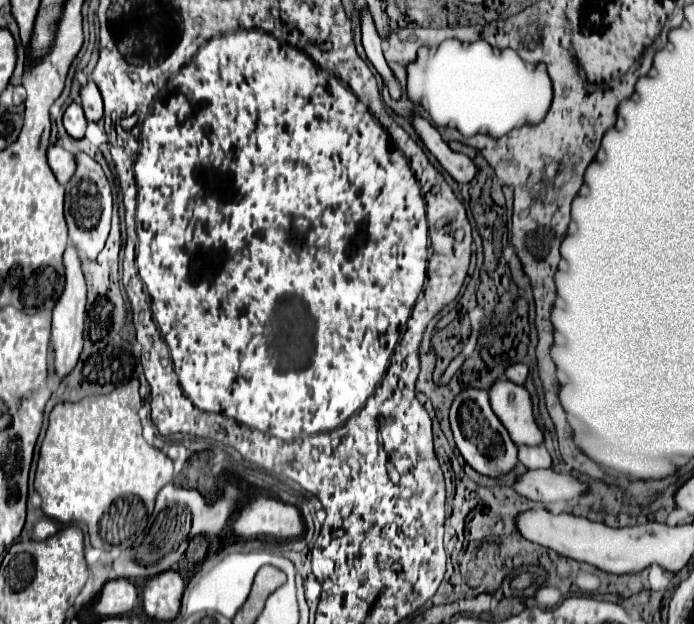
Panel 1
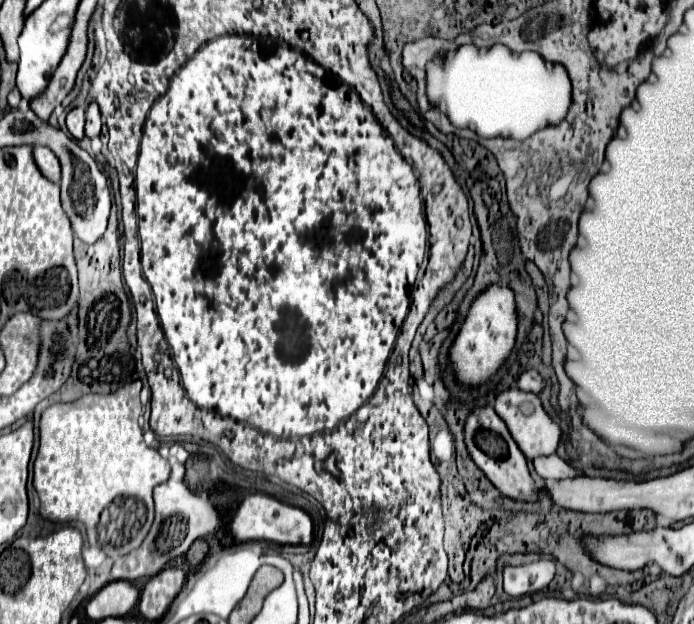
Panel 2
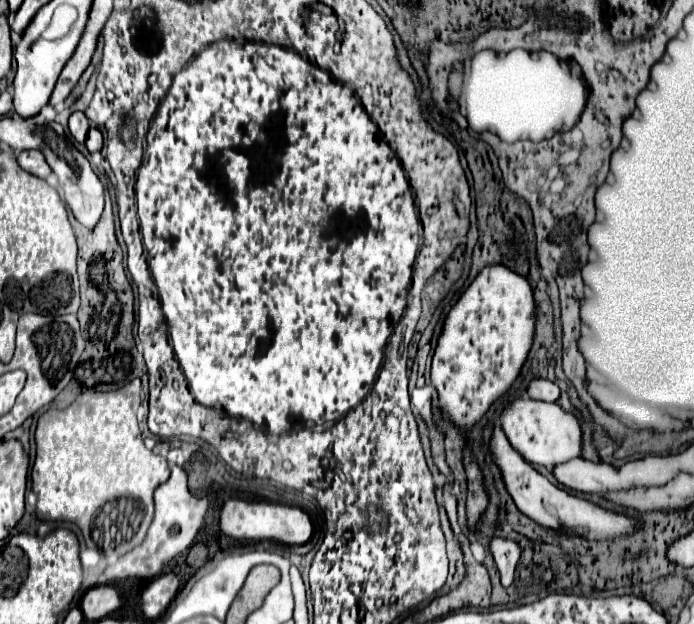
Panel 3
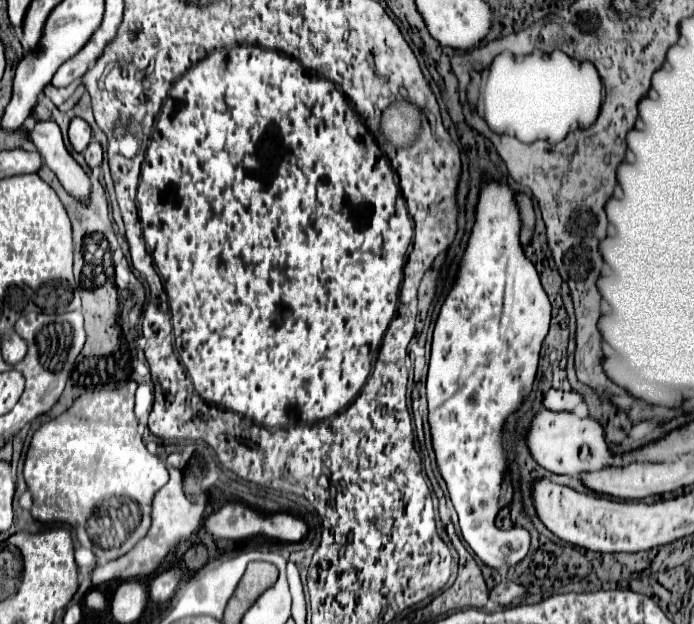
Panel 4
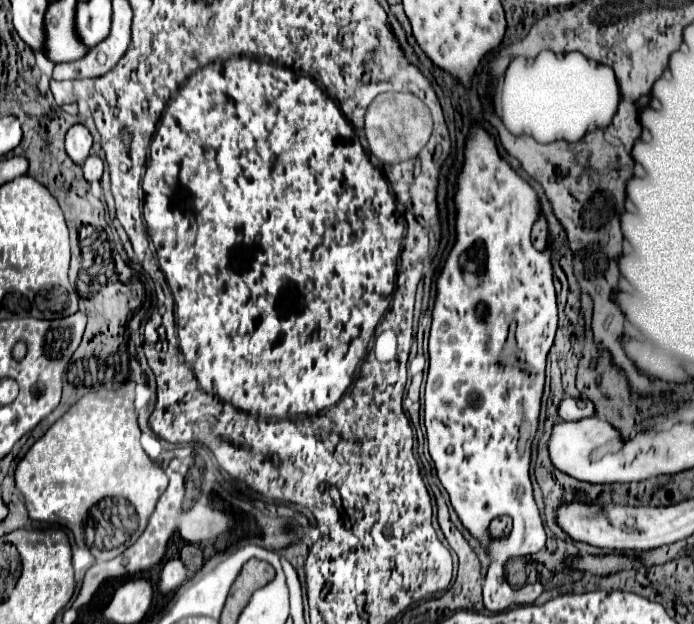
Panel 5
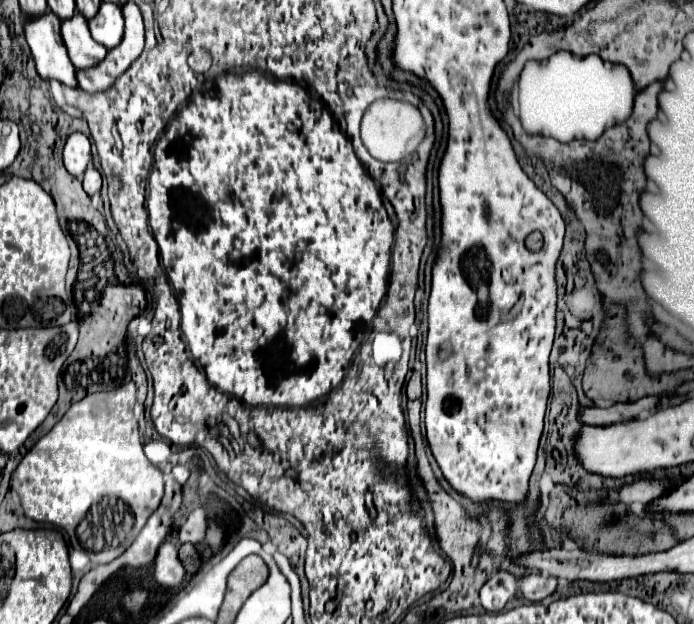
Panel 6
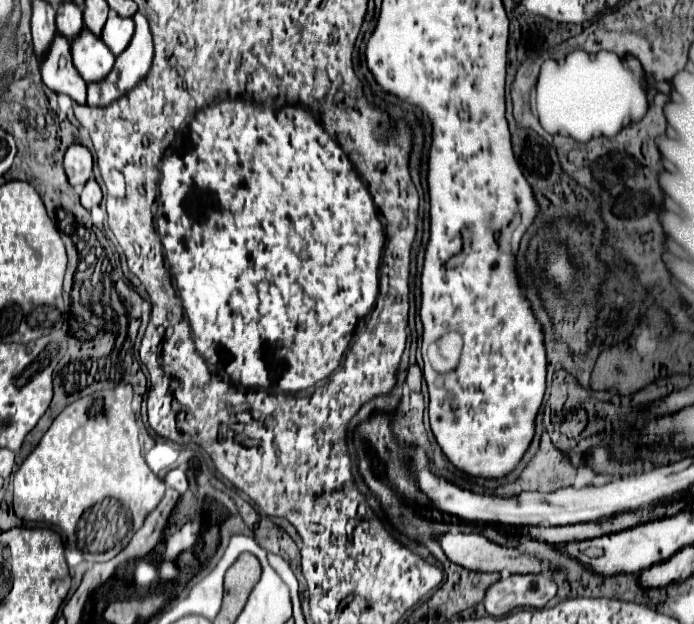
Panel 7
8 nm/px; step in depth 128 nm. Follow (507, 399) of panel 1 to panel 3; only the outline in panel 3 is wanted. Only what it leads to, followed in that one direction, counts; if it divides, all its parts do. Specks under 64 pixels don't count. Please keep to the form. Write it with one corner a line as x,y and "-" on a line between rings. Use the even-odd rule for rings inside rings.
530,398
514,400
502,414
502,430
508,436
512,448
524,456
530,464
546,466
552,470
556,464
562,464
572,458
582,458
582,428
574,414
566,412
558,404
536,402

